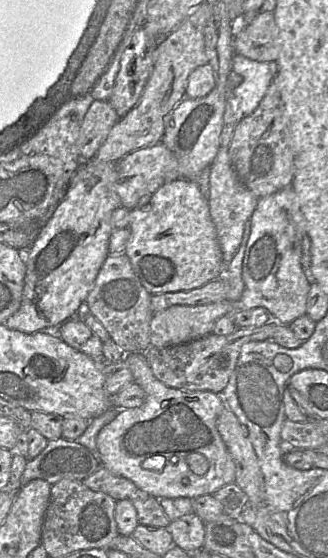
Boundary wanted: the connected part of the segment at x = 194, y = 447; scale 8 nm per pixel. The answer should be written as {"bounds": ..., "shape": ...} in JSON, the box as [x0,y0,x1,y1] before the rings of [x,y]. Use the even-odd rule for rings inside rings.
{"bounds":[96,353,235,499],"shape":[[[125,353],[125,363],[133,374],[134,383],[144,390],[146,398],[140,407],[119,410],[117,417],[99,432],[96,444],[101,465],[131,480],[157,499],[194,499],[234,483],[235,463],[216,425],[219,414],[226,407],[223,397],[210,391],[183,391],[166,386],[153,374],[145,353]]]}

